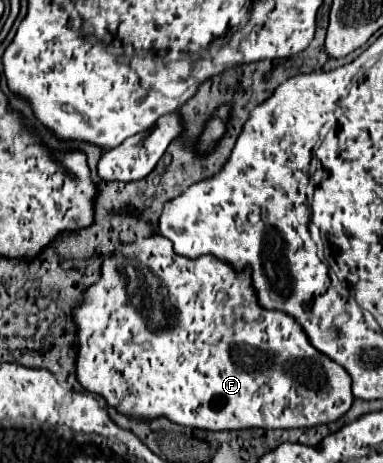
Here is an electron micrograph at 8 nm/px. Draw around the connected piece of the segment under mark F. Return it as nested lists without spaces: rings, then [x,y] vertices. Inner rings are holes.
[[[154,235],[148,239],[138,239],[130,245],[118,245],[114,249],[114,255],[104,261],[102,265],[102,279],[84,291],[82,305],[74,311],[74,323],[78,323],[78,359],[76,359],[76,375],[78,381],[92,393],[100,393],[108,405],[116,407],[120,413],[128,417],[144,417],[154,419],[158,415],[166,415],[170,421],[178,425],[198,427],[198,429],[210,429],[210,431],[232,431],[232,429],[250,429],[250,427],[262,427],[262,429],[292,429],[292,427],[316,427],[322,423],[336,421],[342,417],[352,401],[352,381],[344,367],[322,355],[318,349],[310,347],[310,341],[306,335],[302,335],[298,323],[290,319],[288,315],[282,315],[278,311],[262,311],[254,299],[254,289],[250,287],[250,277],[246,271],[234,271],[232,267],[226,267],[226,263],[218,263],[218,259],[200,257],[196,261],[182,259],[180,255],[174,255],[172,243],[166,241],[162,235]],[[302,407],[300,415],[294,415],[294,409]]]

